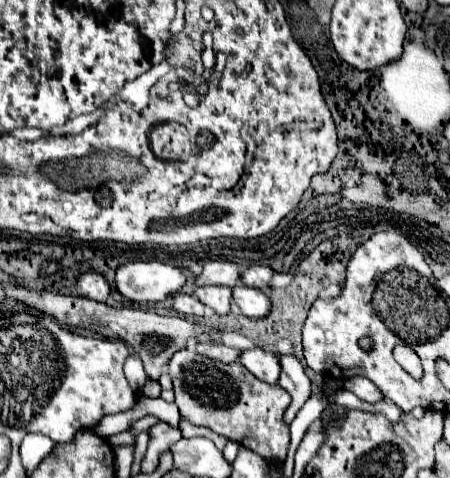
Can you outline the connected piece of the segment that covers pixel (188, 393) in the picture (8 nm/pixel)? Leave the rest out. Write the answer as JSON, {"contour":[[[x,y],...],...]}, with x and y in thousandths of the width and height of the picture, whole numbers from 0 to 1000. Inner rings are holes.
{"contour":[[[440,715],[436,732],[396,732],[373,762],[400,870],[427,887],[471,895],[480,908],[538,929],[582,958],[631,962],[644,929],[644,904],[627,883],[627,866],[644,845],[644,824],[618,803],[596,808],[560,787],[538,762],[524,757],[533,749],[533,732],[524,728],[511,728],[493,715]]]}

